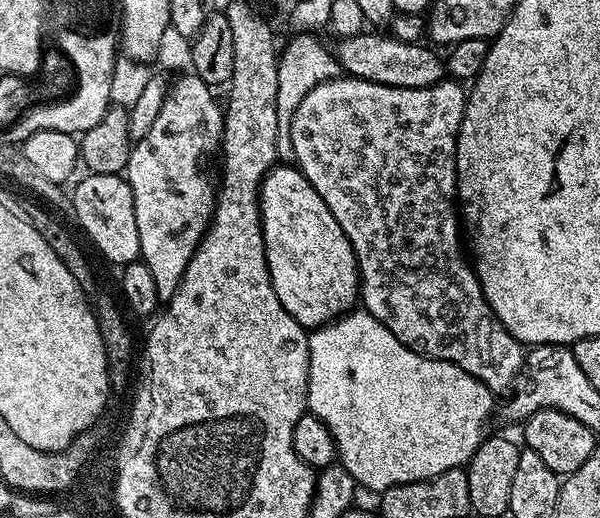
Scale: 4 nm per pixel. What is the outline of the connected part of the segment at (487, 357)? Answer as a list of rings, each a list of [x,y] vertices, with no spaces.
[[[339,75],[334,80],[322,82],[313,87],[297,107],[291,119],[291,137],[294,164],[309,179],[309,183],[325,199],[325,207],[339,224],[355,252],[355,261],[359,264],[360,300],[366,312],[372,313],[384,327],[393,334],[406,349],[420,353],[423,357],[432,357],[438,361],[448,361],[461,367],[469,375],[482,381],[492,391],[510,390],[519,369],[523,365],[524,346],[499,322],[483,298],[479,281],[475,278],[475,270],[463,258],[459,250],[459,233],[461,225],[453,208],[455,197],[455,139],[459,136],[459,128],[463,122],[463,108],[467,106],[465,89],[454,79],[444,79],[437,85],[410,89],[409,87],[389,87],[378,85],[372,81],[362,81],[359,77]]]

